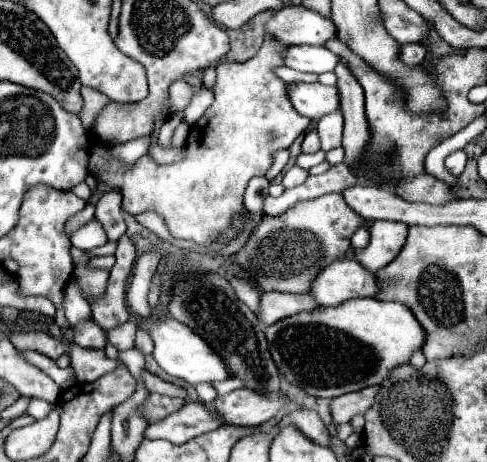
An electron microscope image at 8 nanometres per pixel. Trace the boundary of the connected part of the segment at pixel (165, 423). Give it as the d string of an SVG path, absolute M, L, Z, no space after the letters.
M186 402L178 412L166 416L160 422L154 422L146 428L146 438L164 438L172 444L184 444L204 432L224 426L224 420L212 412L210 404Z

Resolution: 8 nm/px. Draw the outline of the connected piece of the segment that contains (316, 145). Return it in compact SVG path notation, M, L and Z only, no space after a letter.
M312 130L306 134L302 142L302 152L318 152L318 150L320 150L320 138L318 138L318 132Z

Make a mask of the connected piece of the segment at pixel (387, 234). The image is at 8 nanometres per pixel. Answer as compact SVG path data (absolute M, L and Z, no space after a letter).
M376 220L370 228L370 244L364 250L356 250L356 260L370 272L378 272L380 268L384 268L386 264L390 264L390 260L404 248L406 244L406 236L408 236L408 226L400 224L400 222L392 222L392 220Z

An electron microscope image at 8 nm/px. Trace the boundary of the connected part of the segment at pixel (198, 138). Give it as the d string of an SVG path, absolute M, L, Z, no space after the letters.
M266 36L262 48L254 58L242 64L220 62L216 66L216 84L214 84L214 102L204 112L204 116L190 128L188 136L188 154L184 160L174 164L156 164L150 156L142 156L134 166L124 166L120 162L112 162L110 170L96 176L108 188L118 188L122 192L122 206L130 214L142 214L146 210L156 210L164 216L170 234L174 238L194 240L196 244L204 244L212 250L220 250L220 244L214 244L212 238L220 234L232 220L240 208L244 210L242 196L250 178L264 176L272 164L272 154L280 148L288 148L310 124L308 118L300 116L286 96L286 82L274 74L276 66L284 66L280 60L280 52L288 48L280 44L280 40L272 40Z

